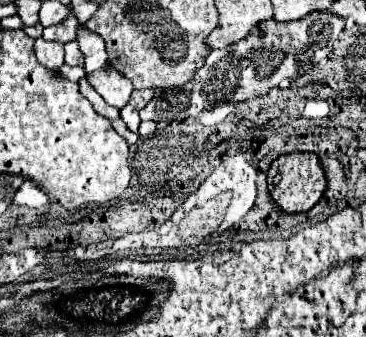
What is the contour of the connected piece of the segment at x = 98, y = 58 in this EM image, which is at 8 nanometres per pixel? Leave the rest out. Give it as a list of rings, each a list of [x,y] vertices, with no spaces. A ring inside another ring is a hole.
[[[80,24],[78,32],[76,32],[76,40],[78,40],[78,46],[84,54],[86,74],[90,74],[90,72],[108,64],[108,56],[106,56],[106,50],[104,50],[104,40],[100,36],[96,36],[96,32],[92,32],[84,24]]]

